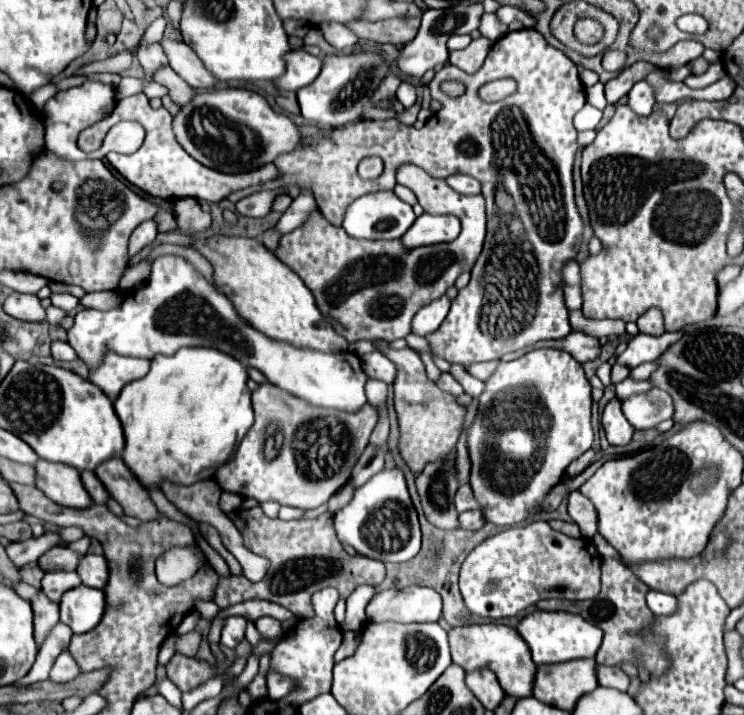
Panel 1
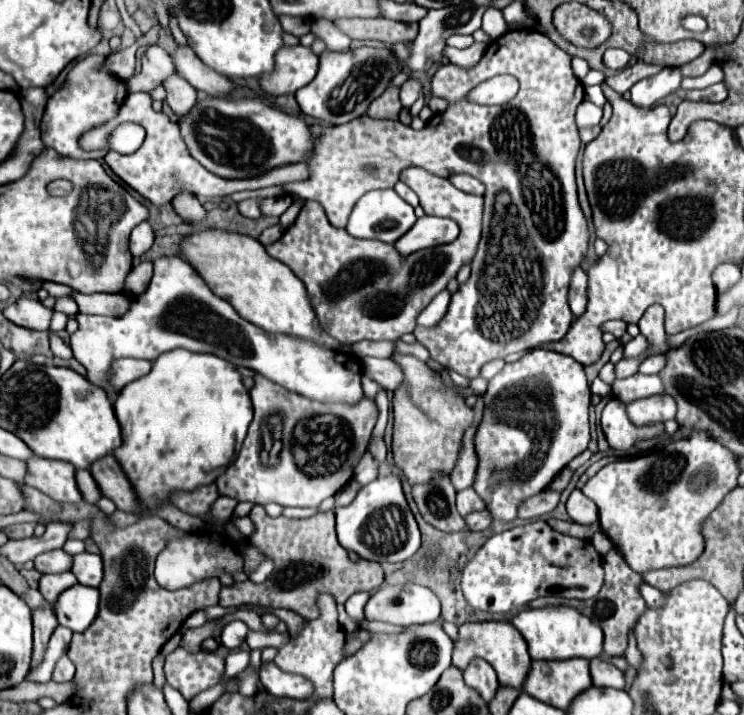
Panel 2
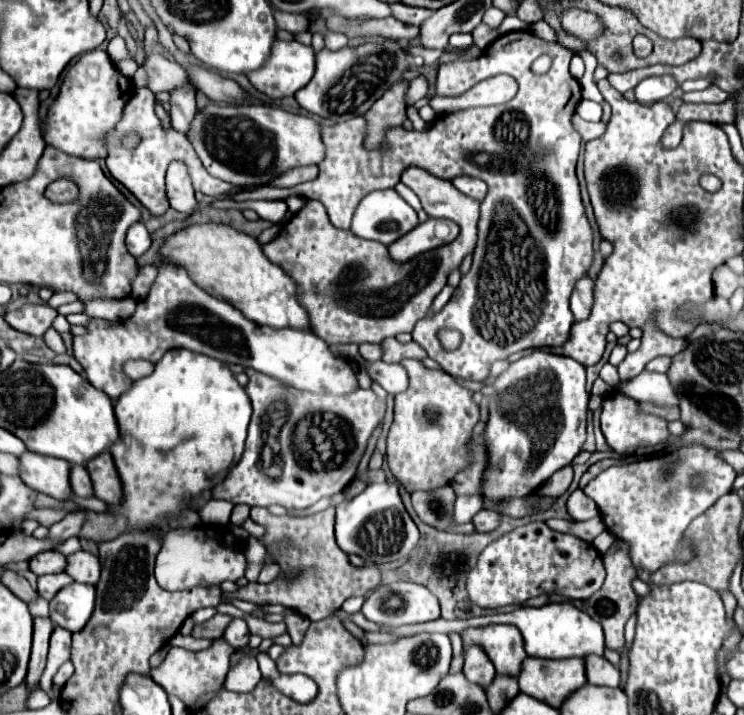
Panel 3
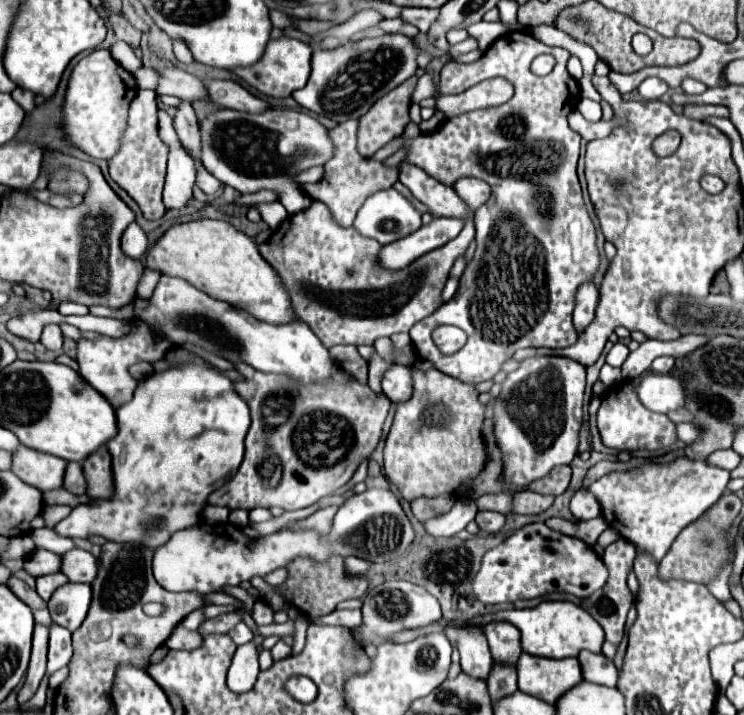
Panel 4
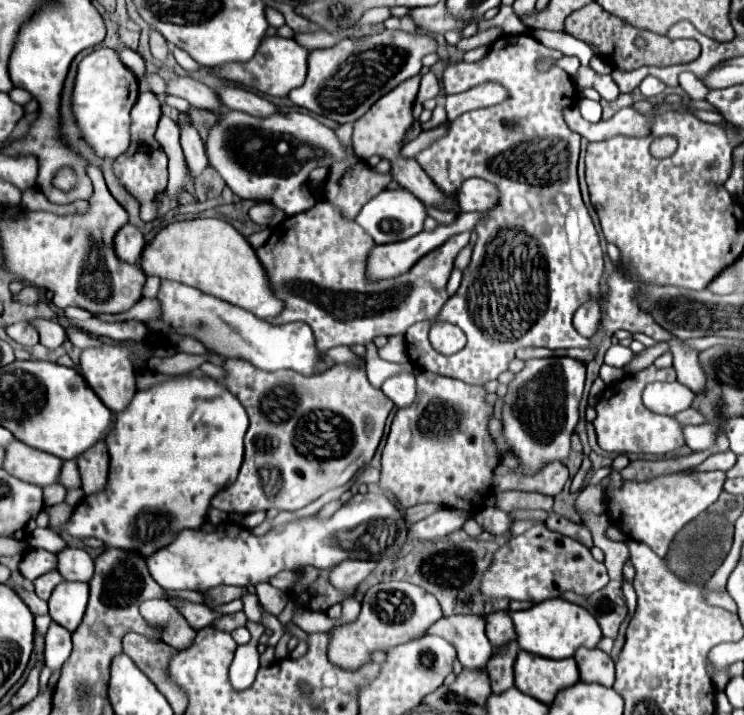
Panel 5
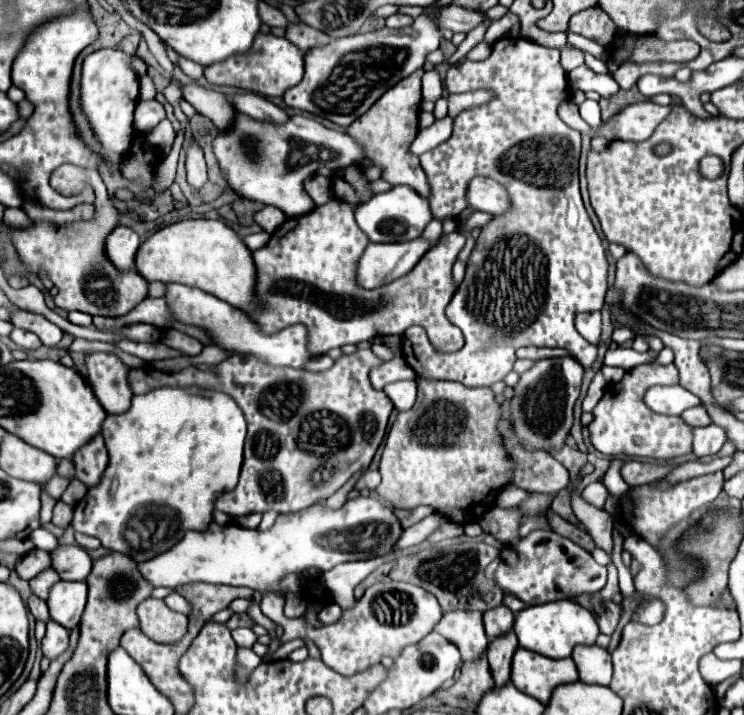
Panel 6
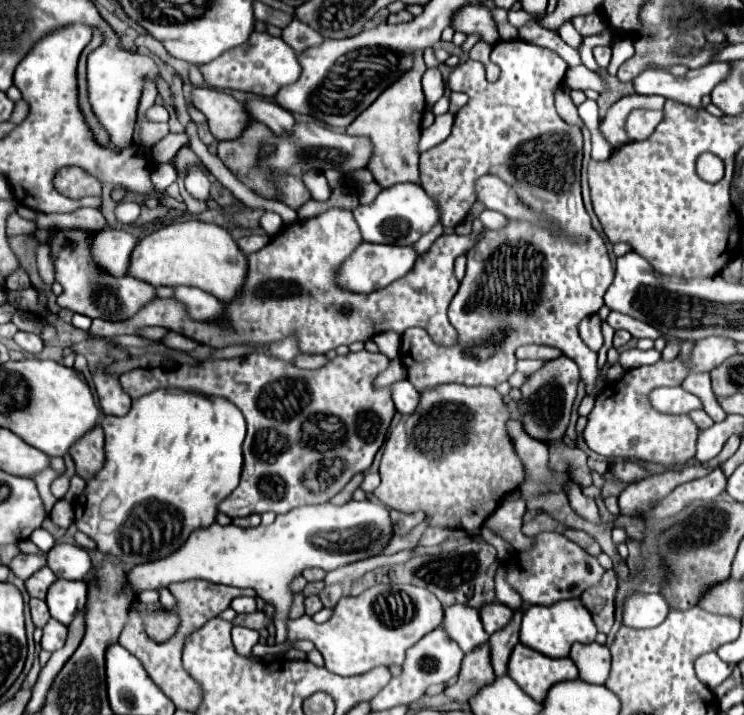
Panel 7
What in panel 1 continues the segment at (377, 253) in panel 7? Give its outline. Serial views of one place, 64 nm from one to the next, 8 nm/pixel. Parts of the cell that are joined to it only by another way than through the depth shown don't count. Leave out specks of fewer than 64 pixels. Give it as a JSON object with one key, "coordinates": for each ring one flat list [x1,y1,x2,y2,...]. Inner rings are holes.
{"coordinates":[[422,214,416,218,412,228,400,238,404,246,432,246,440,242,452,242,460,234,460,220,456,216,434,216]]}

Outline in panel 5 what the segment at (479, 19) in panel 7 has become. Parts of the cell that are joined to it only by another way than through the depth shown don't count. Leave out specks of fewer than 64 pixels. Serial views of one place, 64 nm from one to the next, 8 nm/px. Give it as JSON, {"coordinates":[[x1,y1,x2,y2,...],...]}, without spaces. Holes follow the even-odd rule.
{"coordinates":[[446,4,426,6,426,8,412,8,410,14,418,28,432,32,432,34,444,34,448,30,464,30,468,24,460,24,456,16,448,16]]}

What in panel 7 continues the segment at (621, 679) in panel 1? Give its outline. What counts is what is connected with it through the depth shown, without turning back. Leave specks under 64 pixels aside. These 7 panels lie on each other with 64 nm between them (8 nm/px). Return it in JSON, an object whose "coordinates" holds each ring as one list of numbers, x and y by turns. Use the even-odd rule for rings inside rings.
{"coordinates":[[576,642,570,650,570,658,578,668,578,676,590,684,604,684,610,672,610,650,604,644]]}

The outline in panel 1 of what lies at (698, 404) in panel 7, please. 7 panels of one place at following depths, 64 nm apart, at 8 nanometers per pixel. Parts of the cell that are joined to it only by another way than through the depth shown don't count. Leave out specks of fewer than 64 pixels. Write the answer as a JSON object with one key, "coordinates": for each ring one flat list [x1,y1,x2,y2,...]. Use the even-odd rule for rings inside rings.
{"coordinates":[[626,378,626,380,616,384,616,398,618,400,626,400,628,396,634,396,634,394,640,394,640,392,648,392,648,390,652,390,652,382,650,380]]}

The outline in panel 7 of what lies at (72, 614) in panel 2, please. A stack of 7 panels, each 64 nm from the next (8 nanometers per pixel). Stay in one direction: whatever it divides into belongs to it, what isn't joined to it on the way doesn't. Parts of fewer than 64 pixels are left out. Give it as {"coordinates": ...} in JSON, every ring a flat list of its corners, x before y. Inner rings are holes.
{"coordinates":[[56,580,52,588,48,588,46,596,48,610,52,618,60,620,62,624,70,624,74,614,84,608,86,604,86,582,70,582,70,580]]}

